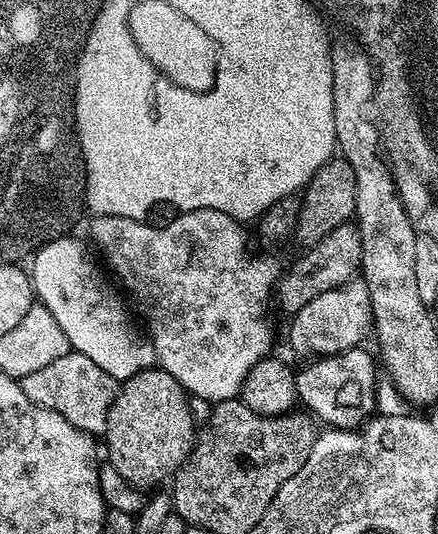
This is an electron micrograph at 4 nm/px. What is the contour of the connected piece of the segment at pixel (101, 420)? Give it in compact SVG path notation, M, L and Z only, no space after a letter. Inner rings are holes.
M69 351L61 358L49 362L49 366L41 366L41 370L33 370L33 374L22 377L25 395L42 408L61 414L71 420L85 432L103 434L107 431L110 410L115 402L117 382L93 358L85 358L85 354Z

